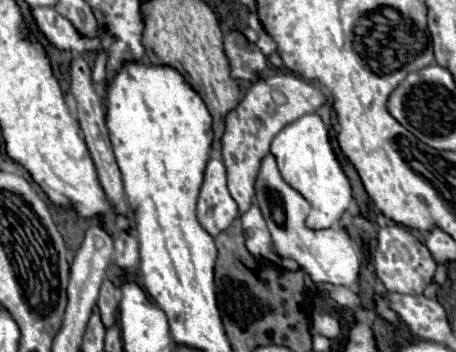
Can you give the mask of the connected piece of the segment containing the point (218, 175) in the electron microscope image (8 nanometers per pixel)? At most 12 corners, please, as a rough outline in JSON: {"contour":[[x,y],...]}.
{"contour":[[211,156],[197,218],[211,236],[235,220],[225,164]]}

